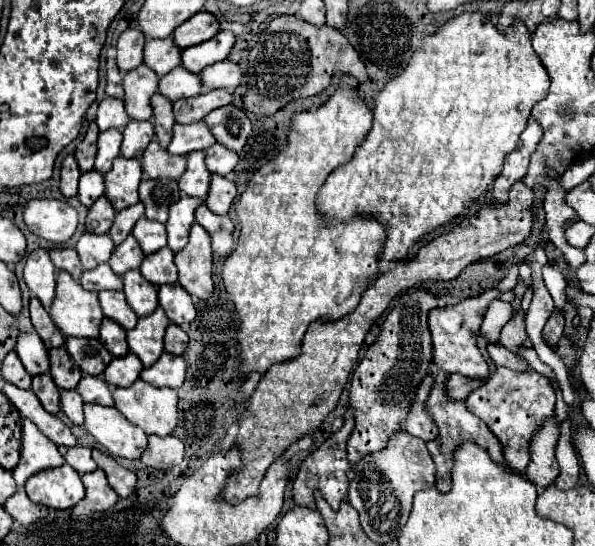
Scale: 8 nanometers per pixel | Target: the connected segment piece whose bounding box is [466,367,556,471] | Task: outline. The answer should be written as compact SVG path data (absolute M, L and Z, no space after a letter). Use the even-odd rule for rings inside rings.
M498 367L482 387L478 387L466 397L468 411L480 417L488 425L488 429L498 437L504 449L506 465L518 471L524 471L530 463L530 437L538 429L538 425L554 413L554 401L554 389L548 377L536 373L534 369L514 371L508 367Z

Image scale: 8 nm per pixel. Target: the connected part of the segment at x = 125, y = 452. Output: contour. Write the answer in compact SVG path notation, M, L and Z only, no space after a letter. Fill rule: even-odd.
M84 403L86 431L106 447L114 457L140 459L146 449L146 433L132 425L116 407L102 407L98 403Z

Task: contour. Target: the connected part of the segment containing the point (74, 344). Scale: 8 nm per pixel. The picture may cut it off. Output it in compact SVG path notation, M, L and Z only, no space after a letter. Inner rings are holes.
M68 337L66 351L74 359L74 363L88 375L102 375L106 365L112 361L112 355L104 349L104 345L98 339Z

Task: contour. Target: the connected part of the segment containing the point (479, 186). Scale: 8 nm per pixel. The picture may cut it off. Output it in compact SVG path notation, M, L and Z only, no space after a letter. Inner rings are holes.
M462 13L458 17L452 17L448 23L444 23L442 27L438 27L434 33L430 35L424 35L422 39L422 47L416 49L410 57L410 61L406 63L404 71L396 77L392 77L374 97L374 121L372 121L372 129L368 131L368 135L364 137L364 141L358 145L358 149L354 151L354 157L346 163L346 165L340 165L334 173L330 173L330 177L326 179L326 183L322 185L320 193L318 193L318 209L324 213L324 215L330 215L330 217L336 217L336 219L350 219L354 213L372 213L374 217L378 217L378 221L382 221L384 225L390 225L388 227L388 237L386 237L386 243L384 243L384 253L382 253L382 259L386 261L398 261L398 259L404 259L408 255L408 249L420 241L426 233L430 233L432 229L436 229L438 225L444 225L444 223L450 223L454 217L462 215L470 203L474 203L476 199L480 199L480 195L486 191L488 183L502 171L502 163L504 163L504 157L522 147L522 141L520 141L520 133L526 129L526 123L528 123L528 117L530 117L530 111L534 107L534 103L538 103L540 99L544 99L544 95L548 93L548 85L550 85L550 75L546 73L546 67L542 65L540 57L534 53L532 45L530 45L530 31L528 27L522 23L522 21L514 21L506 31L500 31L494 23L492 23L492 17L486 15L486 13Z

